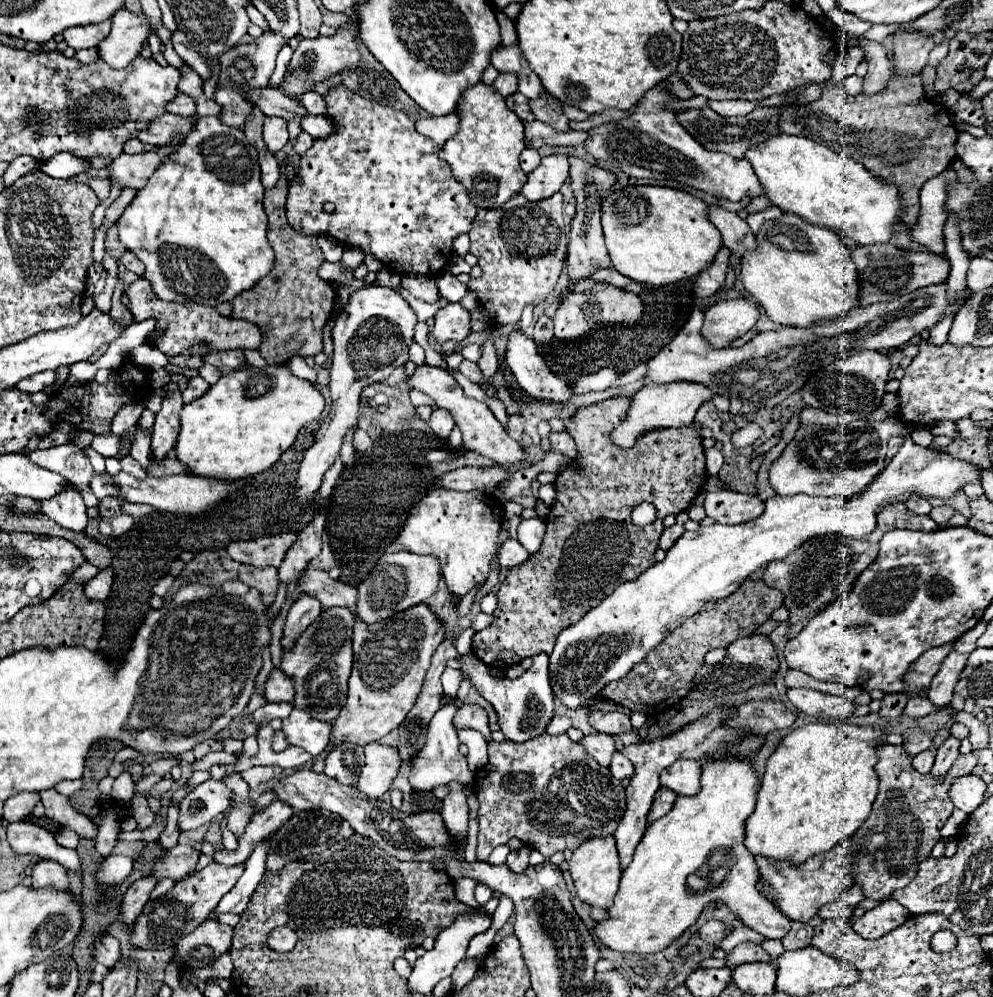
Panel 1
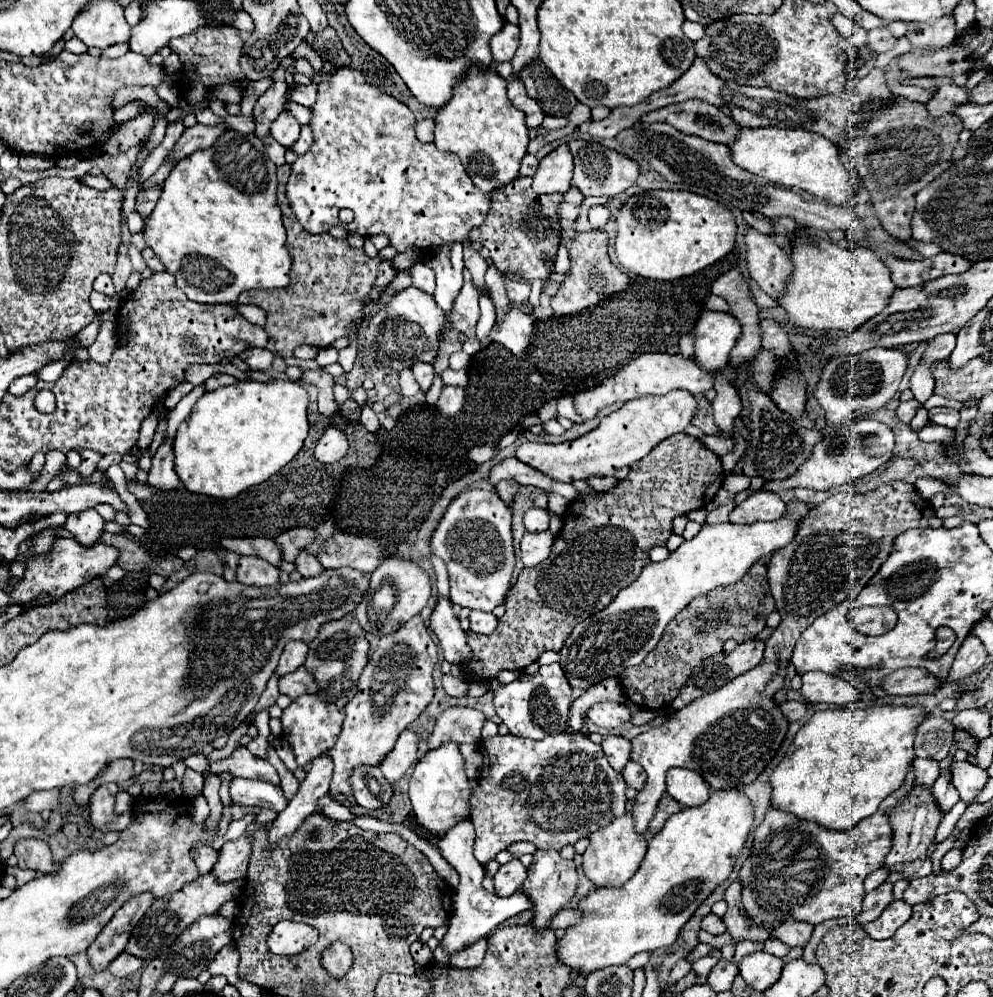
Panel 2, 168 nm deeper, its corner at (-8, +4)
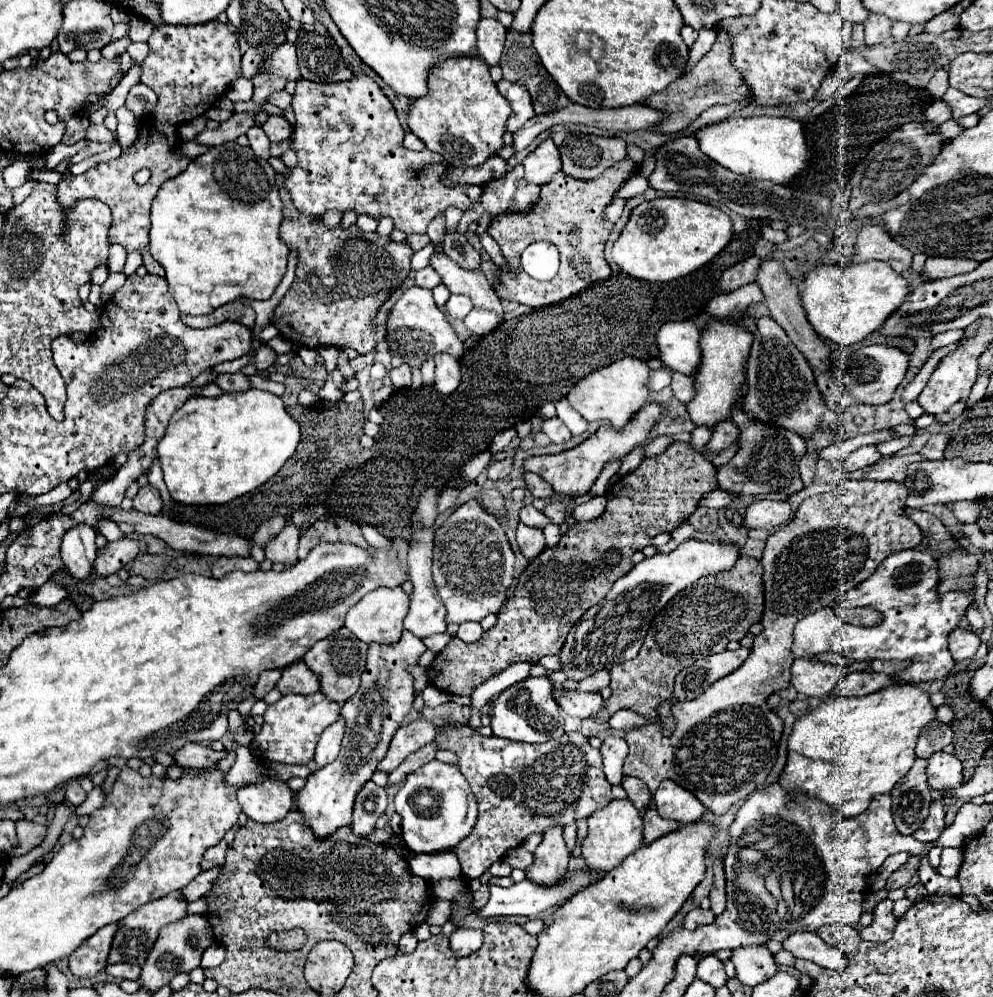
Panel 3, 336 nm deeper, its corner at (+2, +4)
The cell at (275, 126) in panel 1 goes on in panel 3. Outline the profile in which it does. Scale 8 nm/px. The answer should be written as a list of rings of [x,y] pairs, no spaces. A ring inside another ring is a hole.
[[[270,115],[268,121],[262,125],[262,129],[270,141],[284,141],[292,133],[292,125],[286,121],[284,115]]]

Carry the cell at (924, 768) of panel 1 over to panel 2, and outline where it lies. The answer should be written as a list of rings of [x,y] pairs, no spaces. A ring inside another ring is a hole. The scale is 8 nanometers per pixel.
[[[914,759],[914,785],[930,789],[940,775],[938,761],[930,759]]]

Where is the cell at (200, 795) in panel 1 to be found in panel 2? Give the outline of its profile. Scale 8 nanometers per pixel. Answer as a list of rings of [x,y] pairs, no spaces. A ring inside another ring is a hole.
[[[232,779],[230,797],[240,805],[256,805],[260,809],[274,809],[280,813],[288,799],[282,793],[280,785],[258,781],[258,779]]]

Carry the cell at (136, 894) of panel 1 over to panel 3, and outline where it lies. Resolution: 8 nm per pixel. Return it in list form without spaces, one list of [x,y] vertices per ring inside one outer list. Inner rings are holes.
[[[106,925],[104,929],[100,929],[100,933],[94,933],[92,937],[88,937],[88,941],[84,941],[84,945],[80,945],[72,957],[70,957],[70,971],[74,977],[94,977],[96,973],[100,973],[106,967],[106,959],[112,947],[112,937],[118,929],[116,925]]]

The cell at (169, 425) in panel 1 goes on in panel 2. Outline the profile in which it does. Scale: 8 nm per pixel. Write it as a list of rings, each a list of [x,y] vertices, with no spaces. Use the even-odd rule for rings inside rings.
[[[172,441],[160,445],[158,453],[152,459],[152,469],[148,473],[148,485],[158,491],[172,491],[180,485],[178,475],[174,473],[174,451]]]

